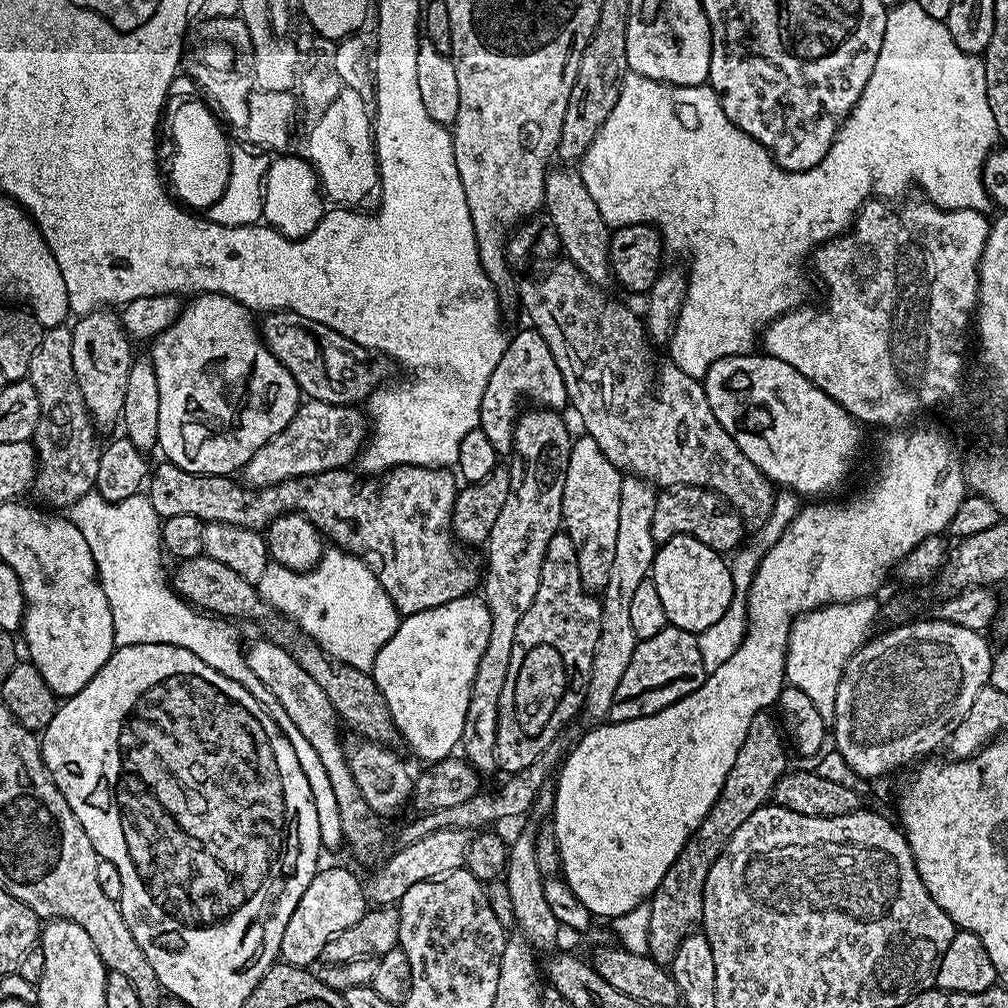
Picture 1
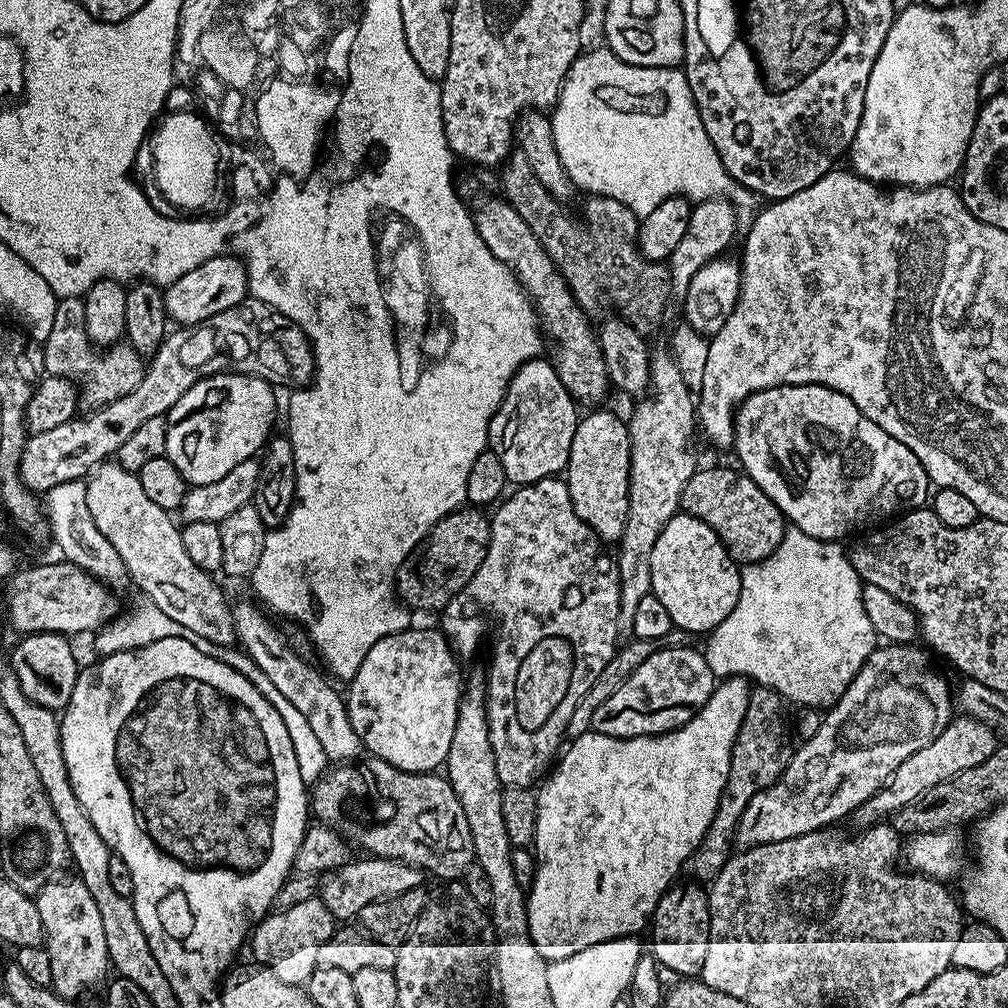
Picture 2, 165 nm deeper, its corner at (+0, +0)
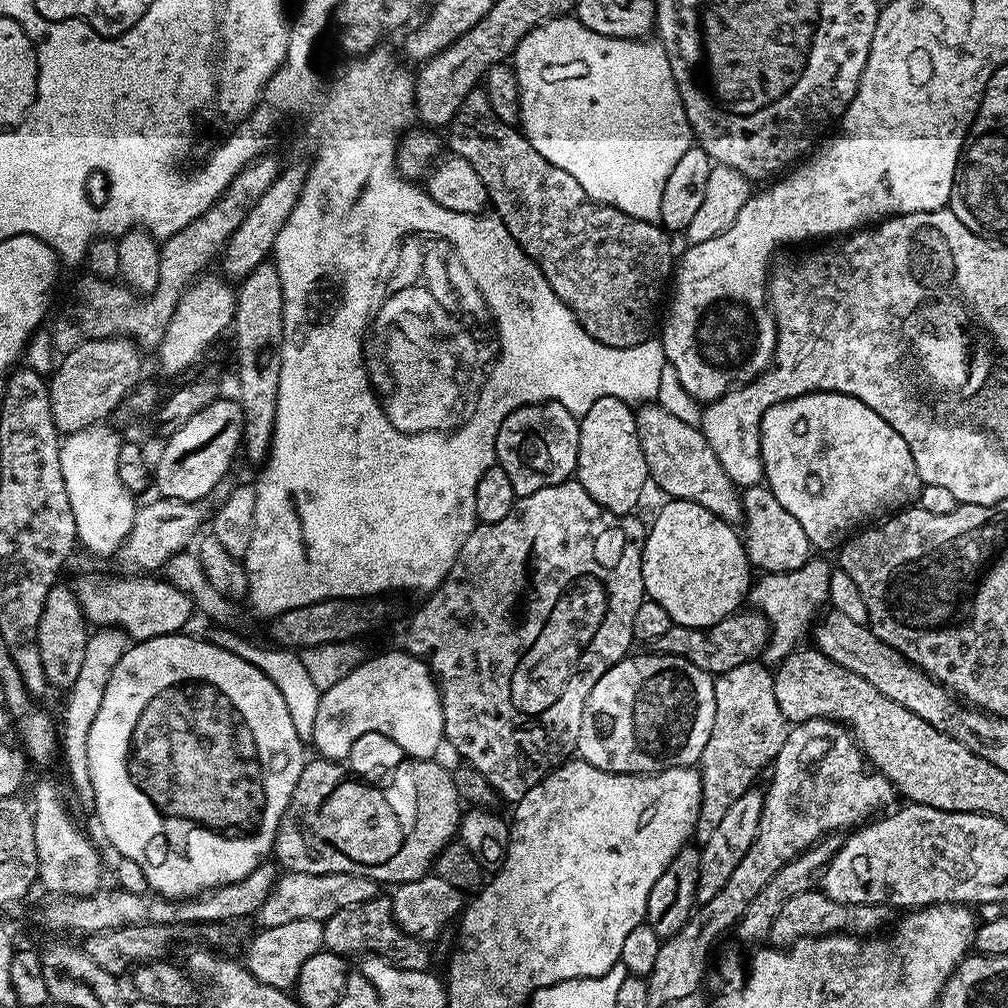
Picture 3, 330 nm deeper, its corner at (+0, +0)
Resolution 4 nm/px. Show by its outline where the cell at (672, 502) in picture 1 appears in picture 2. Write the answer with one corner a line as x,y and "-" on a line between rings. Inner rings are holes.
697,467
690,482
682,486
680,511
706,522
706,526
718,534
737,565
743,566
774,554
782,542
786,521
778,506
748,477
747,472
733,468

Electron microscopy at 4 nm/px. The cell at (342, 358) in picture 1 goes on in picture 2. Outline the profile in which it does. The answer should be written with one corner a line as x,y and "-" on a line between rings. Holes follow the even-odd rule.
245,298
238,306
230,306
230,310
222,310
222,314
214,314
214,318
206,318
201,324
180,326
169,331
164,337
162,346
147,361
144,377
126,398
118,398
118,402
110,402
106,406
89,411
79,418
62,422
55,430
42,430
42,434
31,434
22,450
20,459
20,477
22,482
32,492
45,494
59,483
71,480
84,480
97,466
115,457
118,446
143,426
149,418
164,416
200,380
219,372
241,372
243,376
271,377
271,372
284,380
296,384
292,386
307,386
312,383
316,371
316,360
312,356
312,346
304,331
297,324
290,322
281,312
273,312
266,302

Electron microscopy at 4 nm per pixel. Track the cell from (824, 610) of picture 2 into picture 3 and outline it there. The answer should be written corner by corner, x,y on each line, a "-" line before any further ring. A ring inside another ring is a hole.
809,559
798,570
761,575
749,589
748,600
761,615
767,617
770,635
764,651
767,663
777,664
784,660
799,645
798,640
805,634
812,614
827,603
829,578
832,573
824,561

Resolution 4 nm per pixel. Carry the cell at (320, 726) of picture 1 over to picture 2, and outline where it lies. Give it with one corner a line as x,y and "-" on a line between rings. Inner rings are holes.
105,462
87,477
85,488
86,504
90,508
94,524
122,558
127,579
132,584
136,583
148,595
145,596
147,603
153,604
167,617
174,619
187,630
192,630
198,638
208,640
213,646
235,645
236,631
232,625
232,609
229,600
224,598
223,590
212,581
215,580
213,573
194,566
194,561
186,555
177,521
166,510
162,510
162,506
157,506
151,498
146,498
139,475
126,471
122,465
115,462

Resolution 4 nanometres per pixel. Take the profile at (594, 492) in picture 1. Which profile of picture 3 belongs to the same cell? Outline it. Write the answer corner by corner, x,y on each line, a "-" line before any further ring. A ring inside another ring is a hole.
613,396
598,398
586,414
579,417
578,462
575,479
606,510
616,516
626,516
637,511
644,487
649,487
648,467
638,442
638,426
633,405

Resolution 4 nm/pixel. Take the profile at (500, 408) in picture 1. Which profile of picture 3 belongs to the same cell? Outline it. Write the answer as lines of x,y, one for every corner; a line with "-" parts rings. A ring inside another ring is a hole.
553,400
515,408
502,422
496,439
496,464
510,477
516,497
529,496
534,490
561,484
576,471
580,422

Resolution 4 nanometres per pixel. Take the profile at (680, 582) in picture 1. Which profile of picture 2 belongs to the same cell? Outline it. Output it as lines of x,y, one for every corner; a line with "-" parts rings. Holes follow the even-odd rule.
679,511
666,522
654,550
650,554
651,595
666,606
673,625
689,634
708,634
732,610
738,602
740,590
740,568
726,546
698,518

